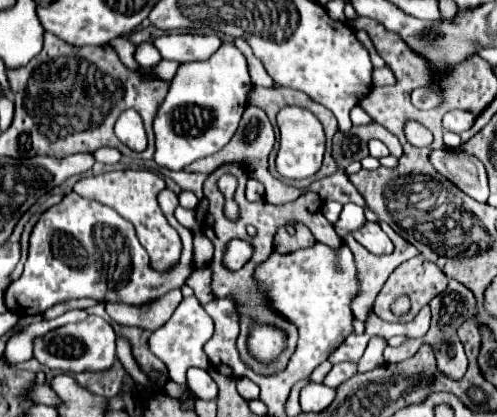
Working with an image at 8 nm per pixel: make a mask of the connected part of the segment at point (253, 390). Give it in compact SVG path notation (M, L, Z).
M237 379L237 389L245 401L253 401L259 395L259 387L255 383L251 383L249 379Z

